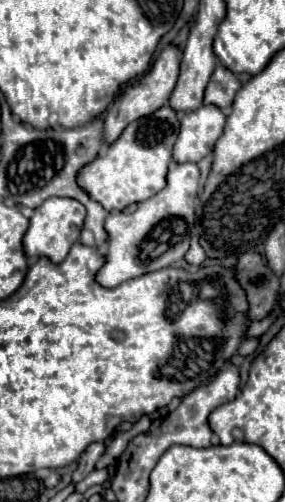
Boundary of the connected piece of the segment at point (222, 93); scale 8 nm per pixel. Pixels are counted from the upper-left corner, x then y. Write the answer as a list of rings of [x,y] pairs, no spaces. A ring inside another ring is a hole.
[[[217,66],[211,74],[211,80],[205,90],[205,104],[213,104],[217,108],[227,108],[233,104],[237,90],[241,88],[237,76],[229,72],[225,66]]]

